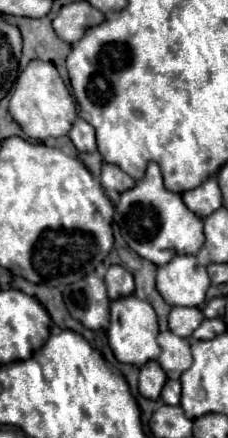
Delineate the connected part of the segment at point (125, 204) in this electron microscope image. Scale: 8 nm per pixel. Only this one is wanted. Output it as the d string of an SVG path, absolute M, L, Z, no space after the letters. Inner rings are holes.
M149 163L145 177L139 179L133 189L121 193L115 211L119 215L119 229L125 243L139 257L155 265L165 265L173 255L197 255L203 247L203 219L195 217L195 213L183 205L179 193L165 189L157 163Z

